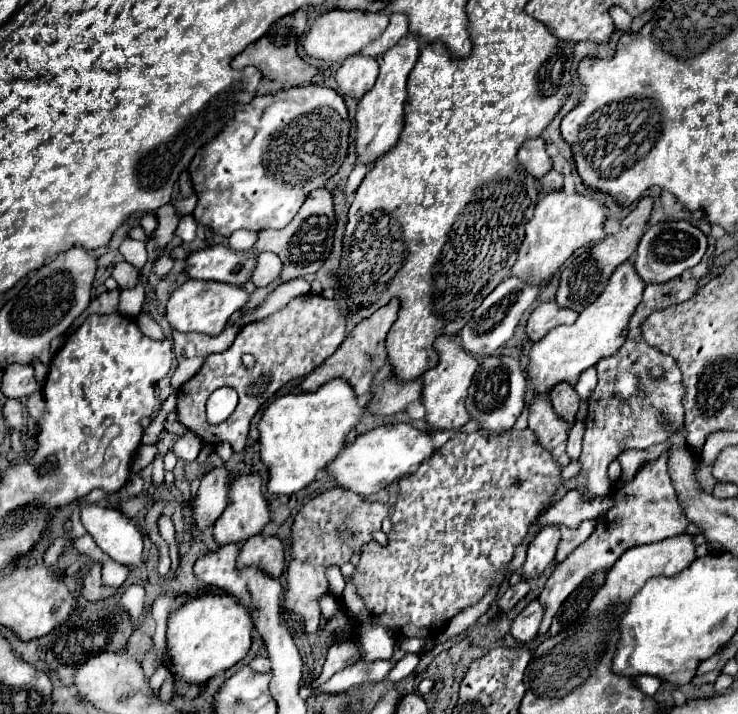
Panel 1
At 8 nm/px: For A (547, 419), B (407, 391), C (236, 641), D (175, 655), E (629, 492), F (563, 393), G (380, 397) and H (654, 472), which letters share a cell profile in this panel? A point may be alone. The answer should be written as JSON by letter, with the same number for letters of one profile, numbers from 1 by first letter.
{"A":1,"B":2,"C":3,"D":3,"E":4,"F":5,"G":2,"H":4}

